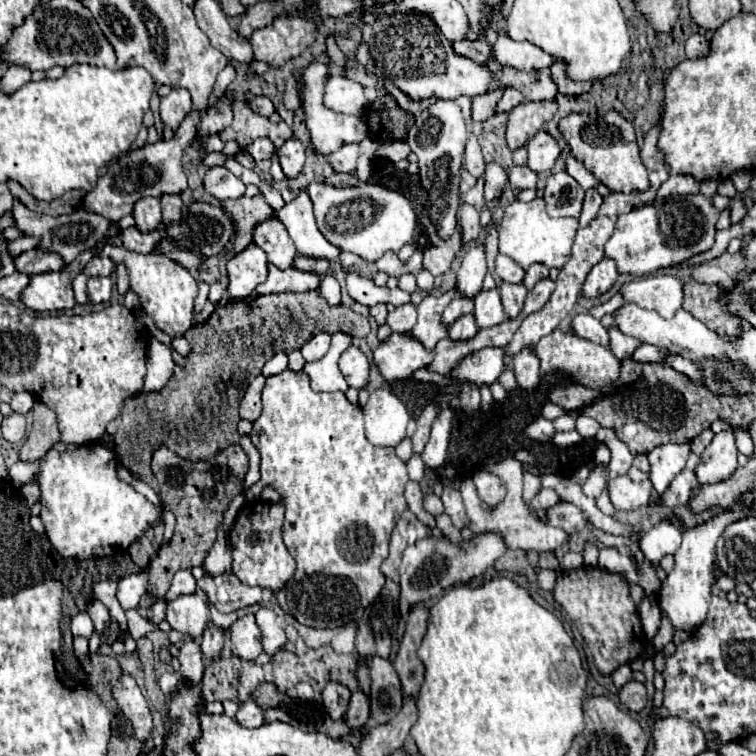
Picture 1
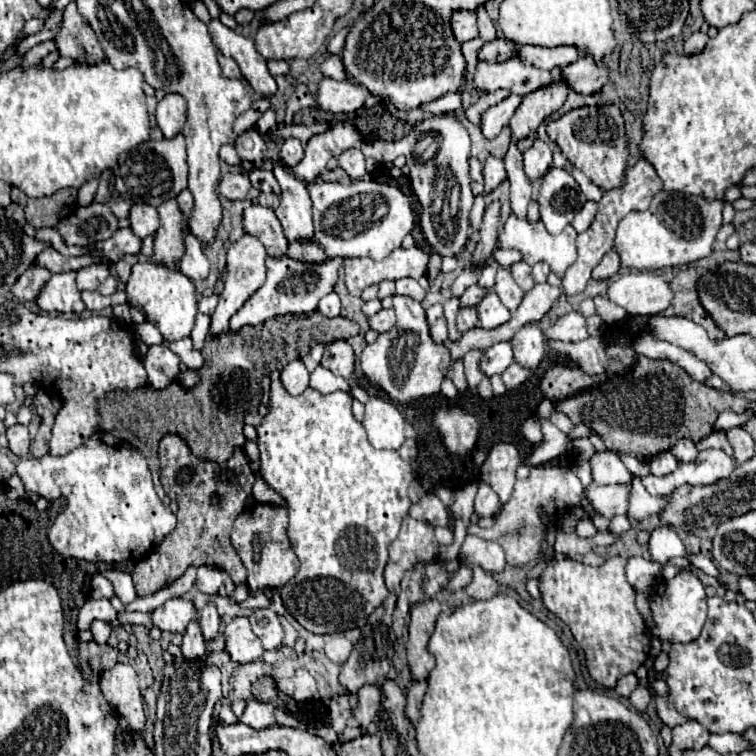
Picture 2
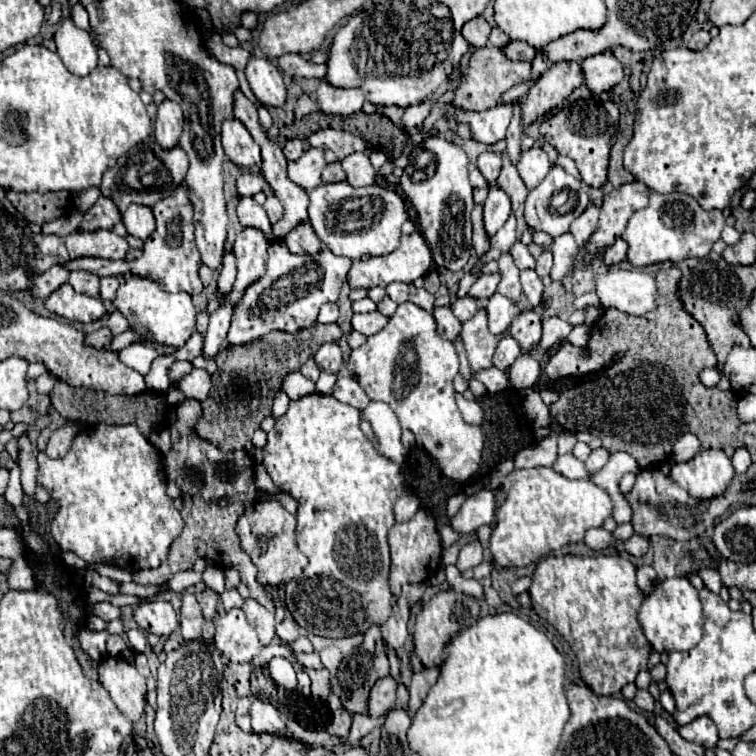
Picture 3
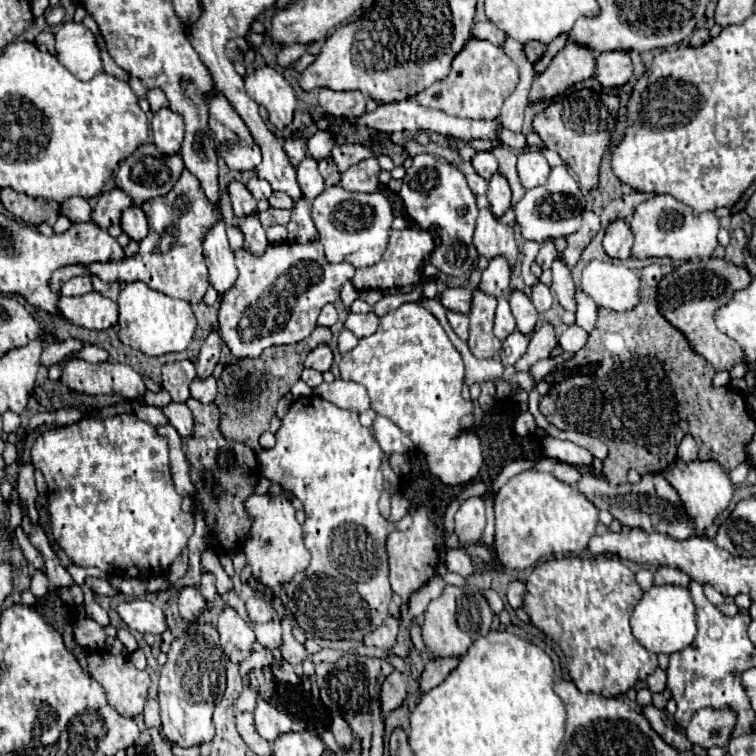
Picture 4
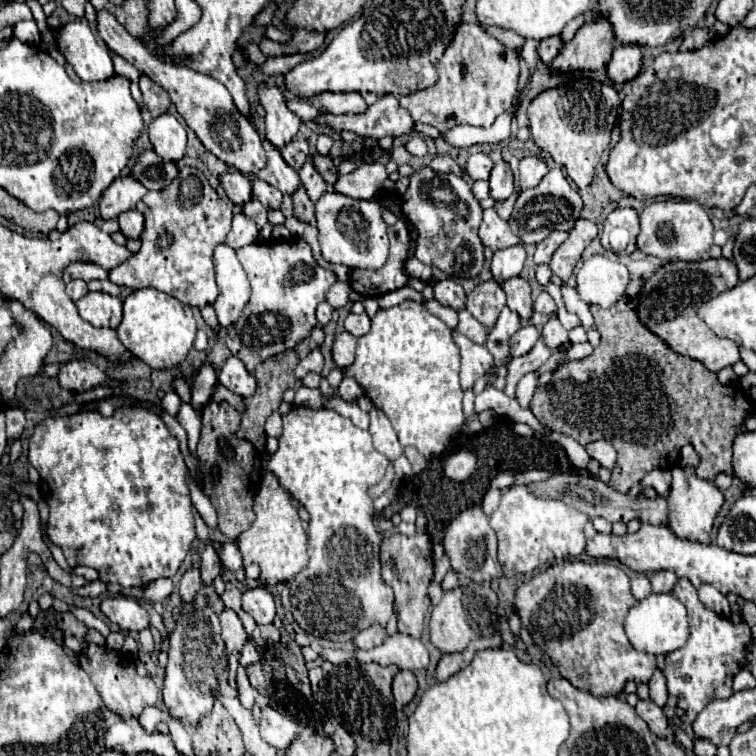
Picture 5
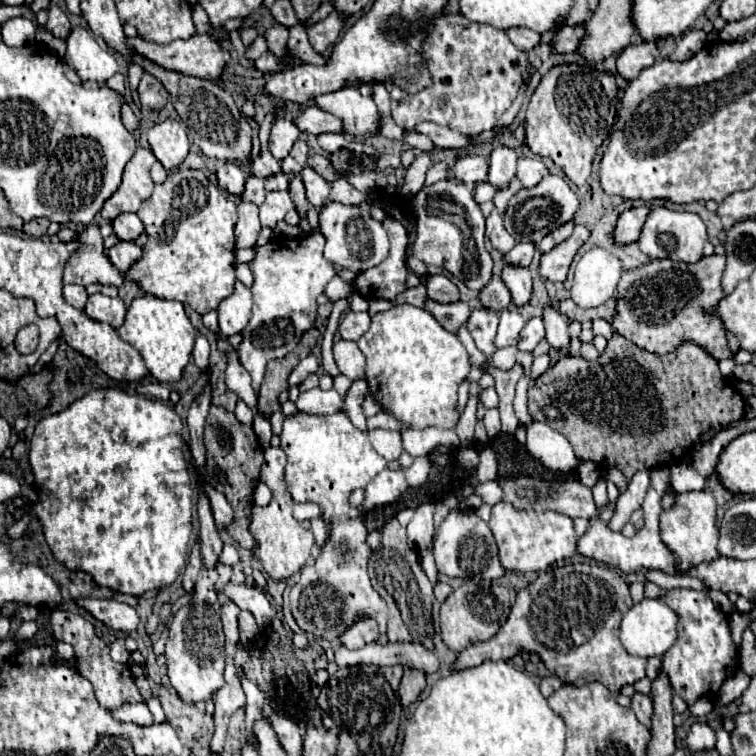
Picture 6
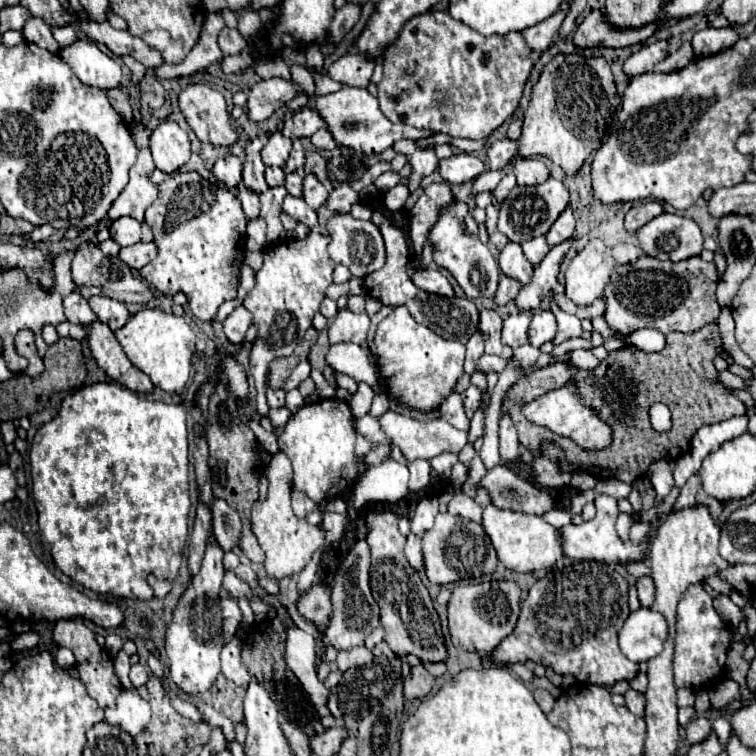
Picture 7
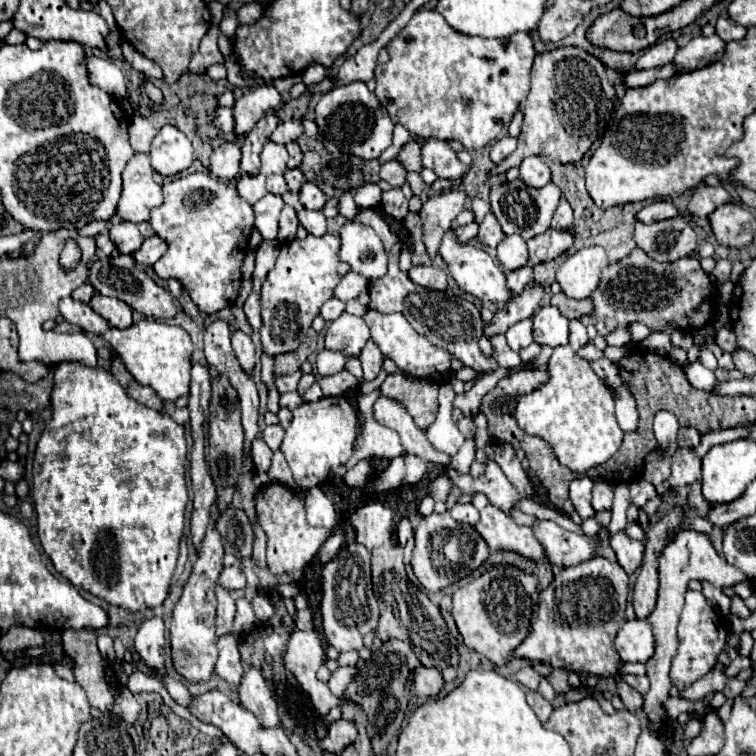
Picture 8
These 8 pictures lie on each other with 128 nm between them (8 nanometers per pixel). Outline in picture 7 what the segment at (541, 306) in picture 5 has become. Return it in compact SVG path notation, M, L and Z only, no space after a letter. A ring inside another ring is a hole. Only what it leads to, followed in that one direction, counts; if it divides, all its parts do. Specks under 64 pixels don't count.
M572 350L570 364L582 370L594 370L600 366L600 360L590 350Z

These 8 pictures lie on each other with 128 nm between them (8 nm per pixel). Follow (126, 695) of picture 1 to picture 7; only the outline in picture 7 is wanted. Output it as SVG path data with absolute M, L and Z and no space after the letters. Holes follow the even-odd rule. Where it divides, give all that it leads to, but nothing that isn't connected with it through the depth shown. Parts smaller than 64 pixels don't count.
M60 620L60 622L56 622L56 628L54 628L54 640L58 642L58 646L70 648L70 650L74 652L80 680L84 682L88 694L98 702L98 706L100 706L100 708L110 708L110 706L114 706L114 700L116 700L116 696L120 694L122 686L120 686L118 676L114 674L110 656L106 654L106 650L102 650L102 648L98 646L94 632L92 632L82 620Z

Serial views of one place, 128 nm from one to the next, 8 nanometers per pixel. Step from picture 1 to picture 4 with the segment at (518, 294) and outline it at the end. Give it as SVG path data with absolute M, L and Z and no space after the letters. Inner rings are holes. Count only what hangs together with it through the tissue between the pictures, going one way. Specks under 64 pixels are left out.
M490 208L480 210L480 216L476 220L474 246L480 256L494 258L494 256L502 254L510 260L510 266L516 264L518 248L516 248L516 240L514 240L514 228L508 224L502 224L492 214Z

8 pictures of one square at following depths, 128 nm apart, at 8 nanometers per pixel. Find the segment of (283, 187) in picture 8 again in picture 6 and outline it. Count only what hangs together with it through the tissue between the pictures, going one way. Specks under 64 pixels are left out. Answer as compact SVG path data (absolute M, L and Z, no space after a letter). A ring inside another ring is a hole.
M266 148L260 150L258 160L250 160L250 166L252 166L252 174L260 176L260 178L270 178L274 174L280 174L280 170L282 170L280 162L274 160Z

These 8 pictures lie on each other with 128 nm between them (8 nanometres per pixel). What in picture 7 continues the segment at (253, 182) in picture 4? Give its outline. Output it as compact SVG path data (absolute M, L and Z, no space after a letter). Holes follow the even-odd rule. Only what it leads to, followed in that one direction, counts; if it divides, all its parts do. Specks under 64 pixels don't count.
M286 194L284 204L282 204L282 210L284 210L286 214L290 214L294 220L306 224L308 228L314 228L314 226L318 224L318 214L316 214L316 210L312 210L302 198L296 198L296 196ZM254 218L248 224L246 248L250 252L264 252L264 248L266 248L266 224L260 218Z

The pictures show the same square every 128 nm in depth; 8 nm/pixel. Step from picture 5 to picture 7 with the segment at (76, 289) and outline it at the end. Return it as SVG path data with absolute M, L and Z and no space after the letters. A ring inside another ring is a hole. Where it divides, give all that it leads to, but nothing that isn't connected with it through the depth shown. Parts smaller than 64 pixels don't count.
M72 292L64 298L64 314L66 314L68 322L82 324L82 326L88 326L88 324L98 320L94 310L90 308L88 300L84 300L78 292Z

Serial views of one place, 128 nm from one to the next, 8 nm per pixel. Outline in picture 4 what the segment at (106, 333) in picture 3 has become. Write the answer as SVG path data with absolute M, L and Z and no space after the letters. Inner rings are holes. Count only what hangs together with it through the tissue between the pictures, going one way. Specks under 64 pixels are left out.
M144 282L126 284L118 296L118 338L124 346L136 348L146 356L162 356L170 352L182 352L192 342L196 330L196 318L186 300L170 298L158 290L152 290ZM74 338L66 340L66 342L60 342L60 344L48 344L44 347L44 352L42 352L42 364L44 364L46 368L50 368L50 366L56 364L58 360L62 360L68 352L80 350L82 346L84 346L84 344L78 342L78 340L74 340Z

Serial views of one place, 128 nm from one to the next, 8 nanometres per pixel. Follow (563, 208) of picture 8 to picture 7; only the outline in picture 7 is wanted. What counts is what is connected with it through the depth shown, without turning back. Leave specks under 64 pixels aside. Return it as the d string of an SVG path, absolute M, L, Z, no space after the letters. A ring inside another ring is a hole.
M566 208L558 216L558 220L552 224L550 232L546 234L546 240L548 240L550 246L556 246L556 244L560 244L564 240L570 240L572 236L574 236L574 214L572 214L570 208Z

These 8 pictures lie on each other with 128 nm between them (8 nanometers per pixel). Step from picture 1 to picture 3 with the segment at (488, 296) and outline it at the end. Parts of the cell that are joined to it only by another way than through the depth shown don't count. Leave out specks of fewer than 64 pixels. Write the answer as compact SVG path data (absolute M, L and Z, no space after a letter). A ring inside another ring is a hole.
M494 294L492 298L488 298L484 306L490 320L490 332L494 332L494 336L506 334L512 324L512 318L520 312L520 308L502 294Z

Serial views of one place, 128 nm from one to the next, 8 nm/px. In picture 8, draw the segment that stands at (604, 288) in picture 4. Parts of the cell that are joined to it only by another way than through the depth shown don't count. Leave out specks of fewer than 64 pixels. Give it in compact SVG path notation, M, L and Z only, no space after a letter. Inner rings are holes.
M590 246L568 256L556 270L556 282L568 298L588 298L598 286L600 272L608 266L604 248Z

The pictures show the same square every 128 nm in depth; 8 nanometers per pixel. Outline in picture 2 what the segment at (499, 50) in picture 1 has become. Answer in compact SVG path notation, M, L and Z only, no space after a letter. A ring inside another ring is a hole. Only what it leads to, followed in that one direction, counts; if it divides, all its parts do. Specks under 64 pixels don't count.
M518 46L518 58L522 62L530 62L542 70L562 70L564 66L572 64L582 56L578 46L556 46L556 48L542 48L542 46Z

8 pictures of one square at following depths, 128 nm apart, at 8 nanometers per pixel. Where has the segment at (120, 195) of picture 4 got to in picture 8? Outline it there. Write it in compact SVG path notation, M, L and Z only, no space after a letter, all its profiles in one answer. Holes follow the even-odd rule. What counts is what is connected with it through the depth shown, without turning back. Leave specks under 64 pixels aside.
M134 154L128 166L122 172L124 188L116 208L116 214L128 222L150 220L150 210L158 208L164 202L162 188L152 180L150 174L150 156Z

